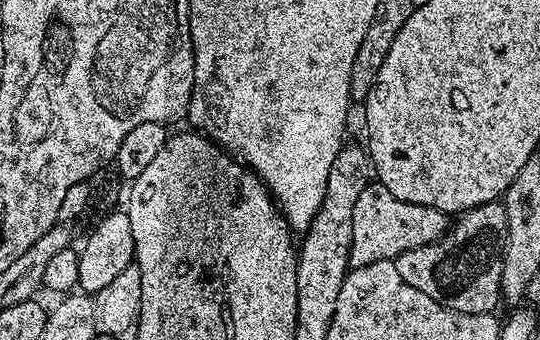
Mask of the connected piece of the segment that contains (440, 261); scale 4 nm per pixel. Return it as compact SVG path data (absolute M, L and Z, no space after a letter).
M501 202L482 204L462 213L459 220L450 225L439 240L431 244L405 250L394 262L397 274L409 286L429 294L433 302L441 302L454 312L461 314L494 313L501 304L501 262L503 243L507 233L505 206Z

